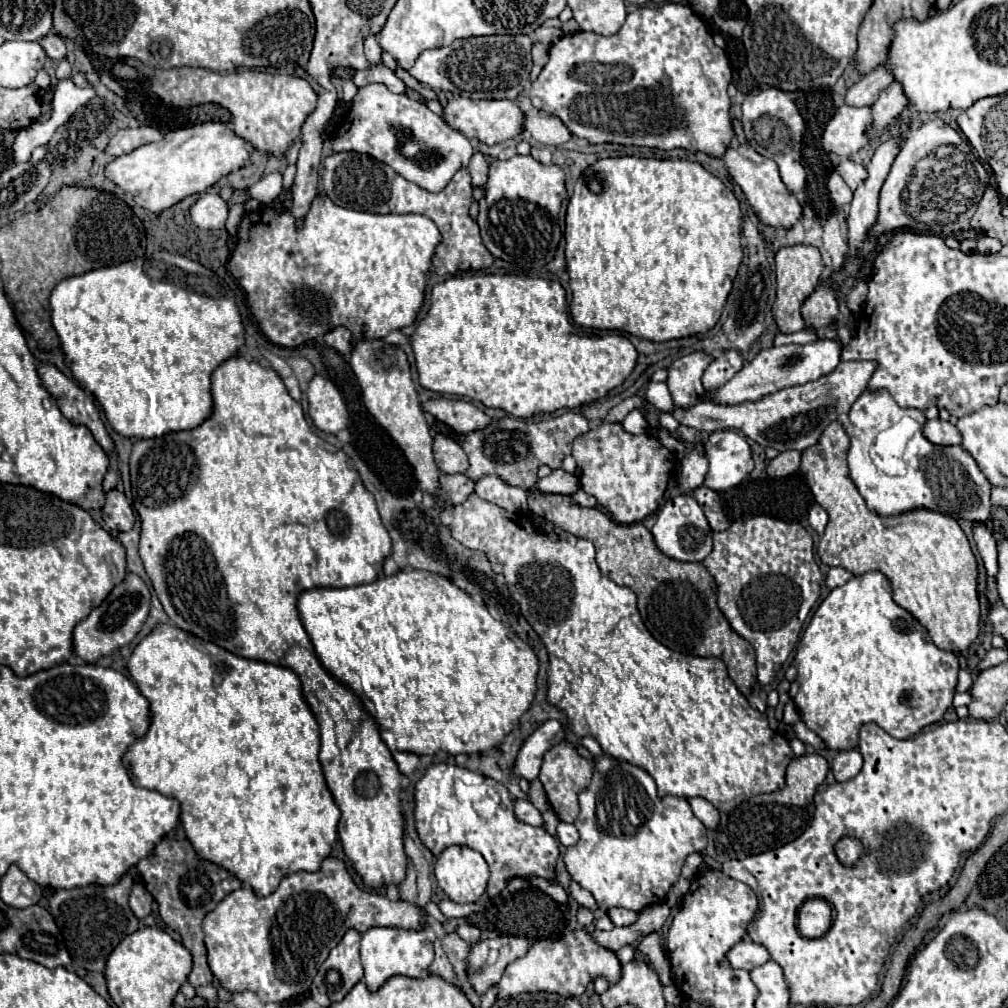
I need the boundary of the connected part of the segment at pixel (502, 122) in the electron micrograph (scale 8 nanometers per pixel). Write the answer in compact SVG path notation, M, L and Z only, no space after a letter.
M453 98L445 106L445 122L465 134L467 138L477 138L483 144L499 144L503 140L515 138L523 132L525 114L513 100L469 100L469 98Z

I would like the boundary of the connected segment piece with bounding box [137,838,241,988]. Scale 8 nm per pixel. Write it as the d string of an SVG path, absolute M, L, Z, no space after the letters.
M163 838L155 846L153 854L143 858L137 864L137 868L143 876L145 888L151 892L151 896L159 904L161 920L167 924L167 928L175 930L181 936L183 946L193 956L193 970L189 974L191 986L197 988L197 986L211 984L213 974L211 974L209 964L207 964L207 952L205 952L205 944L203 944L201 922L203 922L205 914L211 912L217 906L219 900L223 900L233 890L241 888L241 882L231 872L215 866L209 860L199 858L189 840L175 840L175 838Z

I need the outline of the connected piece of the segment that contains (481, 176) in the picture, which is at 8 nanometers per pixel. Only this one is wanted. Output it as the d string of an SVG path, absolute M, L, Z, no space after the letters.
M475 152L471 156L471 162L469 162L467 170L469 170L471 178L473 178L473 188L475 186L485 186L487 172L489 172L489 164L487 164L487 160L485 160L485 156L481 152Z

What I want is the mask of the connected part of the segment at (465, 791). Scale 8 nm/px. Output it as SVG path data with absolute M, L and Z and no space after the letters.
M443 762L429 766L417 782L415 826L421 842L435 856L451 844L465 844L481 852L491 870L487 886L489 898L499 896L511 878L555 878L555 864L559 858L557 840L547 834L545 828L519 822L513 814L513 798L509 790L477 772Z

